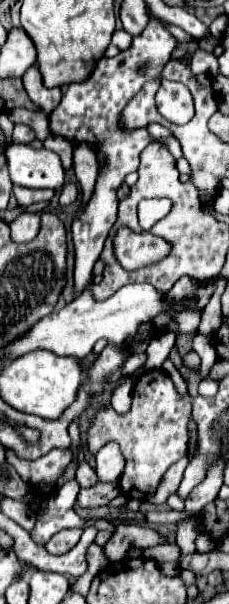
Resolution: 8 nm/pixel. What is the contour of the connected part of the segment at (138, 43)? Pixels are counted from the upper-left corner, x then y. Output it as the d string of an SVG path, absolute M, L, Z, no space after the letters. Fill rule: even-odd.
M151 19L147 29L133 39L131 49L119 53L117 57L101 57L89 75L89 79L81 83L71 83L63 93L61 103L49 115L49 127L53 135L65 137L69 141L93 141L95 149L103 149L107 153L107 165L101 169L97 177L97 185L87 209L73 221L73 245L75 245L75 289L81 293L87 281L91 279L93 265L99 259L103 243L109 235L117 219L117 189L121 187L127 173L137 171L141 151L151 143L147 129L137 131L121 131L119 115L123 105L143 87L143 83L151 77L159 77L159 69L171 59L171 51L177 47L175 37L163 27L163 23Z

